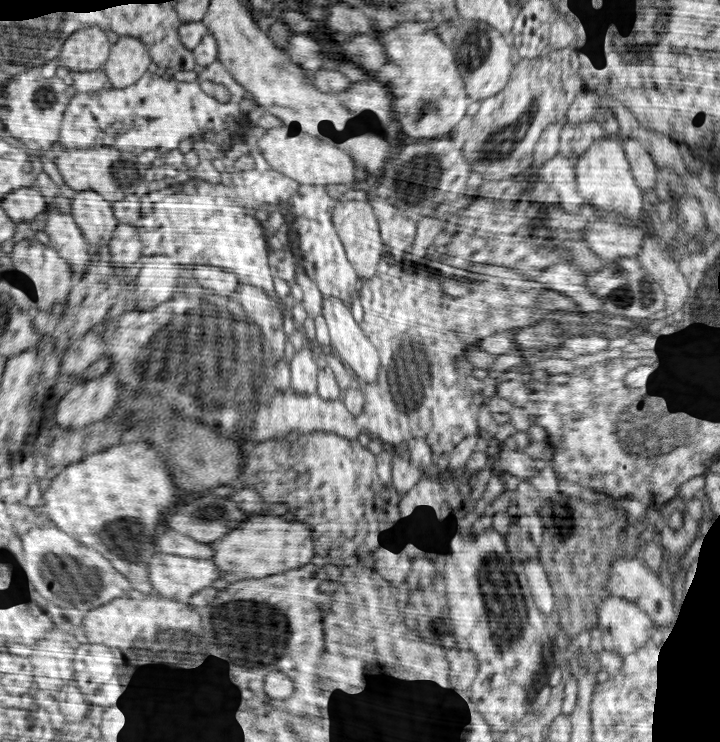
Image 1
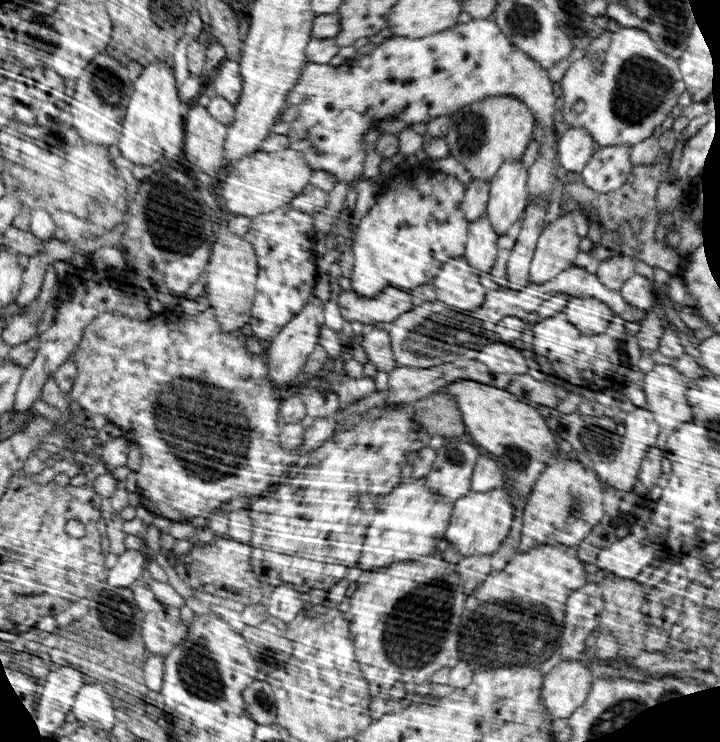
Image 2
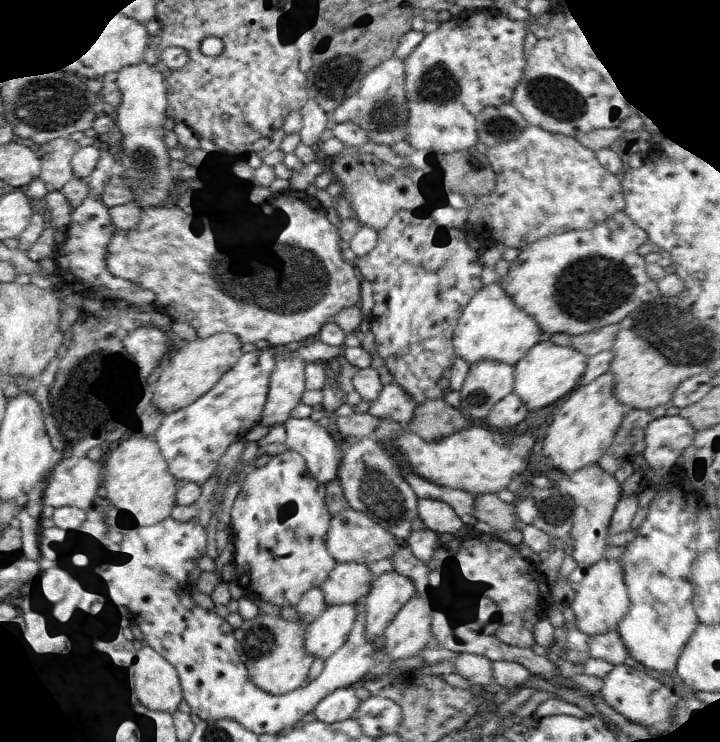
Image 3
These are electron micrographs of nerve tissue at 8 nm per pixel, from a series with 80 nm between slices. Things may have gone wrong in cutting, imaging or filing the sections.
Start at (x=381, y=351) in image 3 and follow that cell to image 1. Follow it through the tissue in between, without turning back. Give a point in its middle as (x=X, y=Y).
(x=354, y=504)

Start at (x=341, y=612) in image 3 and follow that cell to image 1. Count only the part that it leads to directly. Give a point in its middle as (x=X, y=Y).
(x=93, y=213)

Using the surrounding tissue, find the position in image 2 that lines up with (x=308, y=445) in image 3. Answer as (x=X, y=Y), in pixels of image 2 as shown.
(x=369, y=308)

